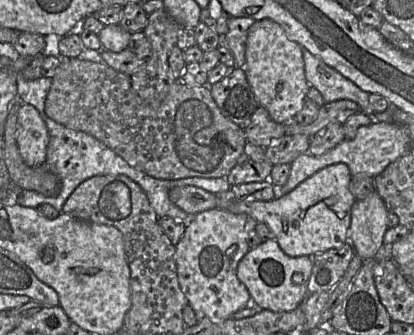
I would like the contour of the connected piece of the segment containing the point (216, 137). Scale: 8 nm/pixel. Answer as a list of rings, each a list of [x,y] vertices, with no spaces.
[[[79,57],[62,58],[59,67],[52,77],[52,85],[45,101],[46,114],[57,123],[60,123],[68,128],[86,132],[106,146],[111,148],[115,153],[122,157],[131,167],[136,168],[147,175],[164,180],[177,180],[190,177],[202,178],[223,178],[226,177],[232,168],[238,162],[247,143],[247,138],[244,129],[227,118],[219,109],[214,101],[210,87],[205,86],[188,86],[180,80],[177,80],[166,97],[163,100],[144,100],[132,87],[130,75],[119,72],[105,64],[103,61],[92,61]]]

